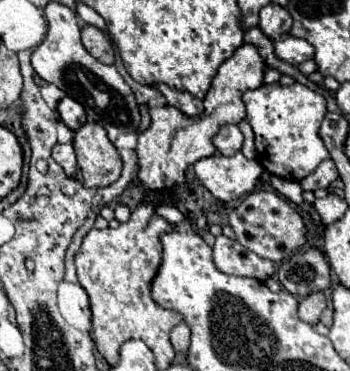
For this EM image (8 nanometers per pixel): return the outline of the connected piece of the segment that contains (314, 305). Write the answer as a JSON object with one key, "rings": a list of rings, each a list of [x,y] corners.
{"rings":[[[311,293],[311,295],[303,297],[299,303],[299,319],[309,325],[319,323],[319,315],[325,309],[325,305],[327,305],[327,301],[325,301],[323,293]]]}

